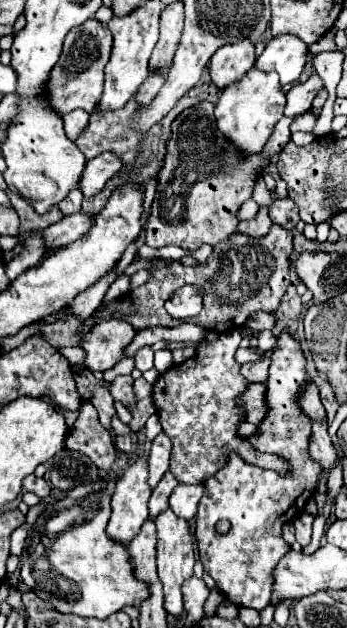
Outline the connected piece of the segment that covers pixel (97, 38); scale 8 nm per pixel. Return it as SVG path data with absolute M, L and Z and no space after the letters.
M89 18L87 22L71 28L71 32L65 38L63 54L55 68L51 70L51 78L47 82L47 100L59 114L67 114L71 110L83 108L91 112L95 104L99 102L99 96L103 92L103 68L109 60L113 46L113 36L105 24L101 24L95 18Z

